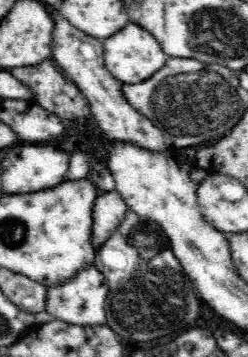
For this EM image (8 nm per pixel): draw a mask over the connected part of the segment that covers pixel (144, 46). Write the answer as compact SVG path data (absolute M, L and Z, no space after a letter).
M129 22L110 38L103 39L103 59L106 68L123 84L138 84L148 81L166 64L168 56L160 43L145 28Z

